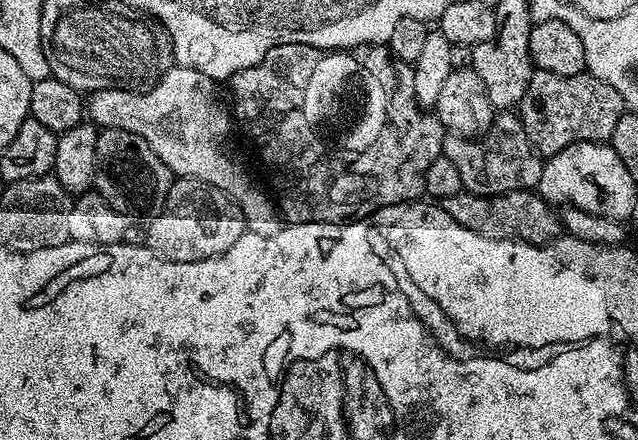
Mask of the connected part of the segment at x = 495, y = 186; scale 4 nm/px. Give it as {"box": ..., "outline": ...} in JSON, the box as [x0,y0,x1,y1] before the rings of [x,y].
{"box":[442,111,544,197],"outline":[[[512,111],[497,112],[487,133],[479,137],[459,137],[456,133],[448,133],[442,156],[454,163],[458,175],[462,175],[464,189],[483,197],[523,189],[535,190],[542,179],[544,161],[530,143],[519,116]]]}

